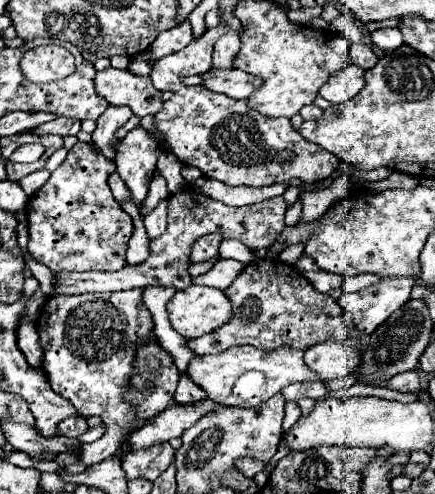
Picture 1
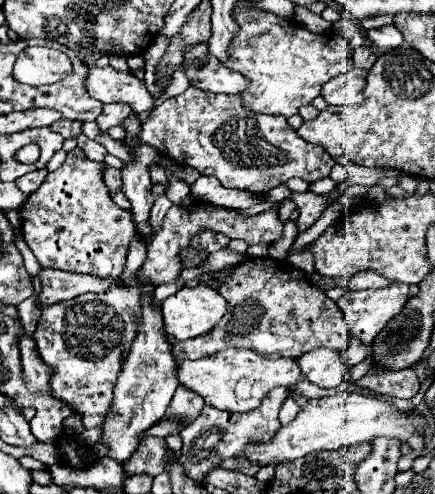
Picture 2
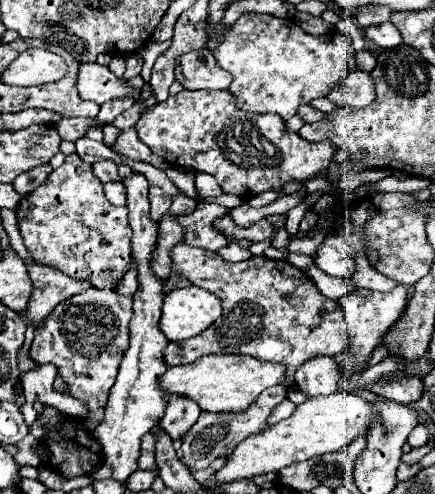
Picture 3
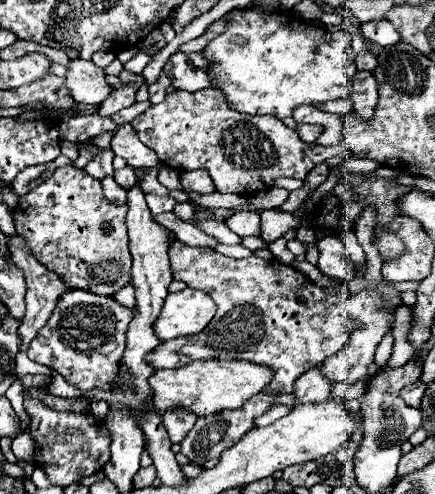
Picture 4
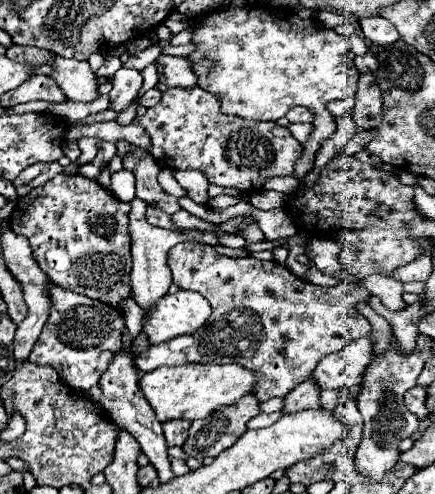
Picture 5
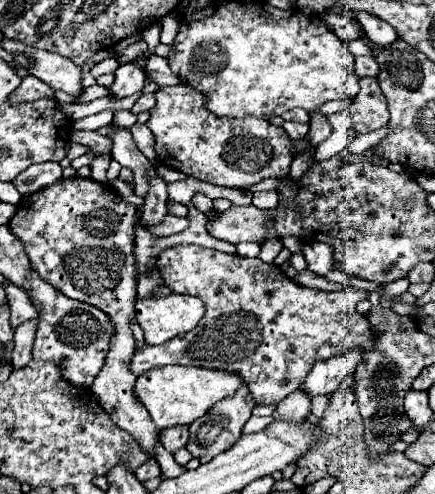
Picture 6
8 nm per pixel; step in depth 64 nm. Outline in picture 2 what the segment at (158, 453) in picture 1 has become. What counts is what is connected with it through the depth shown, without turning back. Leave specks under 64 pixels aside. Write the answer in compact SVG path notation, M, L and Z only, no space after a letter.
M153 436L144 438L123 467L126 475L132 476L146 472L150 476L158 476L166 468L166 460L168 460L166 452L168 452L168 446L165 439Z

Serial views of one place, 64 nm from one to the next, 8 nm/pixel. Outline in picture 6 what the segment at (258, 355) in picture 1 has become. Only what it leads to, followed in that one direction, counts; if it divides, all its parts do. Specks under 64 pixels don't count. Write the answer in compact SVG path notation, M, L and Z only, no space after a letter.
M162 366L148 370L136 380L136 396L148 408L158 430L164 430L176 424L192 424L196 418L204 416L218 400L234 396L242 386L246 386L246 382L236 372L198 366Z

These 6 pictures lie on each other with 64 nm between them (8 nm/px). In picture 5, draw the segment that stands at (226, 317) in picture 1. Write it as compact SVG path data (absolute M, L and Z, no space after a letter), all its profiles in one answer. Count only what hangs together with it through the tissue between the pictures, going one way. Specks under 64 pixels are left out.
M178 290L176 294L166 294L156 312L148 316L144 328L152 344L172 340L180 334L192 334L200 330L212 314L210 302L192 290Z

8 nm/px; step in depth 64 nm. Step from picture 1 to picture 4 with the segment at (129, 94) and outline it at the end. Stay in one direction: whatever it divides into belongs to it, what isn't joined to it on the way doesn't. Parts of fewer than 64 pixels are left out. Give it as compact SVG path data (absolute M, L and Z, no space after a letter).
M72 60L66 72L66 84L76 102L102 104L110 94L112 86L106 82L106 72L92 60Z

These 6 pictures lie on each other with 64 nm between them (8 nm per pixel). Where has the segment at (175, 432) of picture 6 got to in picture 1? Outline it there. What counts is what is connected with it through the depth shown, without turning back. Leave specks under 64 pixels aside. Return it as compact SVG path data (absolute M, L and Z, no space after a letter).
M182 374L180 380L178 380L174 400L178 404L188 404L188 402L196 402L196 400L202 400L202 398L206 398L206 390L202 390L190 376Z

